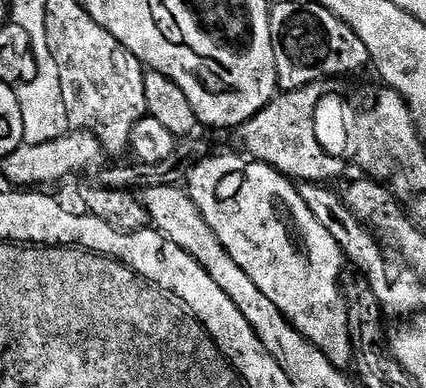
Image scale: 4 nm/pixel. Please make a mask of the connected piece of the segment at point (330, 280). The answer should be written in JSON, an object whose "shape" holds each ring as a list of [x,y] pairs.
{"shape":[[[242,154],[239,155],[215,155],[212,159],[201,160],[192,169],[187,183],[185,182],[186,190],[193,202],[201,209],[201,213],[209,227],[213,229],[213,233],[217,233],[223,248],[231,254],[233,261],[237,261],[237,265],[241,265],[241,269],[245,269],[245,273],[253,281],[253,285],[257,285],[257,289],[261,289],[261,293],[265,293],[265,297],[269,297],[269,301],[273,301],[273,305],[277,305],[277,309],[281,309],[283,316],[315,347],[321,349],[334,366],[342,369],[351,367],[353,363],[353,328],[350,325],[350,313],[347,298],[344,295],[345,287],[343,283],[339,284],[339,278],[343,275],[343,263],[345,264],[343,250],[340,249],[337,241],[329,233],[329,229],[325,229],[325,225],[321,225],[321,221],[317,221],[317,217],[313,217],[309,205],[305,205],[305,201],[299,196],[298,186],[292,180],[288,179],[286,175],[282,175],[280,171],[275,170],[274,167],[270,167],[268,163],[252,161]]]}

